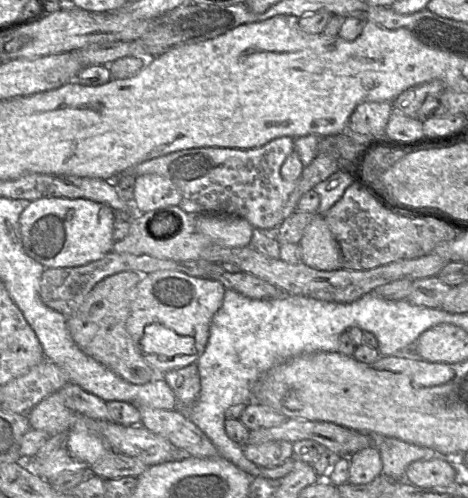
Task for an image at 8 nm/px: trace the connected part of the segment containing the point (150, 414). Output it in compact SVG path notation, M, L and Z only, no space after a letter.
M136 407L140 411L143 427L165 437L186 455L199 458L220 456L208 436L181 410Z

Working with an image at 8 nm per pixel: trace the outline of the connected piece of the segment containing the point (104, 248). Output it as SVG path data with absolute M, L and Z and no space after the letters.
M44 197L32 201L19 219L20 237L26 253L46 269L85 265L113 250L116 211L92 200Z

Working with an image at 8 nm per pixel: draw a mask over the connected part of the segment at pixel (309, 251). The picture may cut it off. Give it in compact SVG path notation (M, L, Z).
M314 214L299 245L302 250L302 262L307 266L323 271L343 268L338 243L324 214Z

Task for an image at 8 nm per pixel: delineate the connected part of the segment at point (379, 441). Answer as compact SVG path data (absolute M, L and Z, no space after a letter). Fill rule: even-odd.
M373 436L374 445L380 452L382 473L396 481L405 481L406 469L414 461L429 460L436 451L407 443L394 437Z

